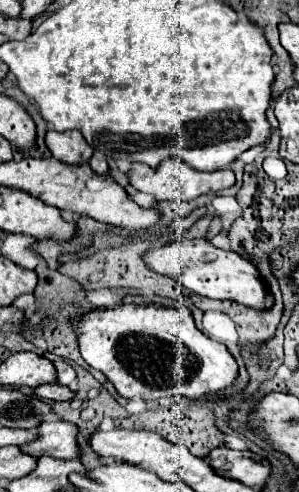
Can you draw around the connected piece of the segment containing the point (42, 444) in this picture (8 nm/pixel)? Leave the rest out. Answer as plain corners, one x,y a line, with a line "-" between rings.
46,419
40,427
38,427
38,439
22,445
20,449
28,455
34,457
56,457
56,459
72,459
72,457
82,457
80,445
76,441
78,435
78,427
74,423
62,421
62,419

